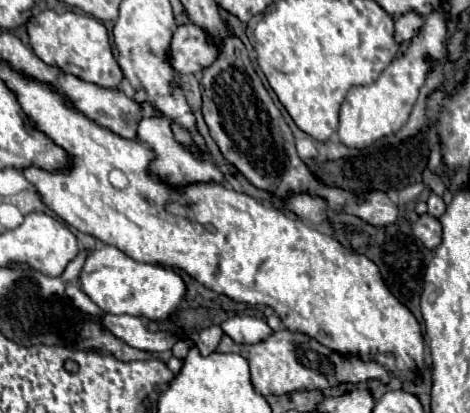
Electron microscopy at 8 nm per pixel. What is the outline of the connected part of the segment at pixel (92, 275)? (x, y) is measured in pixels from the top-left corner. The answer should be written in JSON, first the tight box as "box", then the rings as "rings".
{"box":[79,246,187,320],"rings":[[[115,246],[93,250],[79,274],[83,292],[103,310],[111,314],[131,314],[149,320],[167,320],[185,300],[187,286],[183,278],[167,266],[147,264],[129,258]]]}

